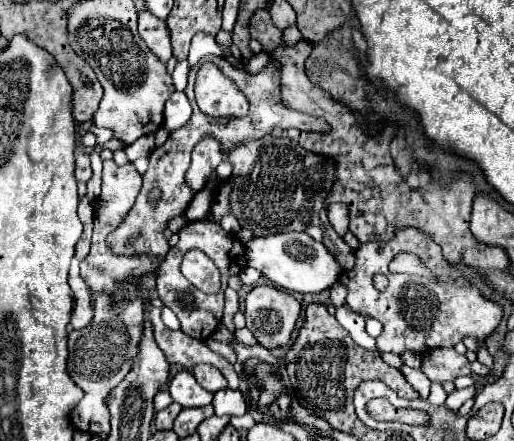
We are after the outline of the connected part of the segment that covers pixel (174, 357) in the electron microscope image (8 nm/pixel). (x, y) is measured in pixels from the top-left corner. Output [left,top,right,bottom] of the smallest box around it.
[151,307,239,389]

